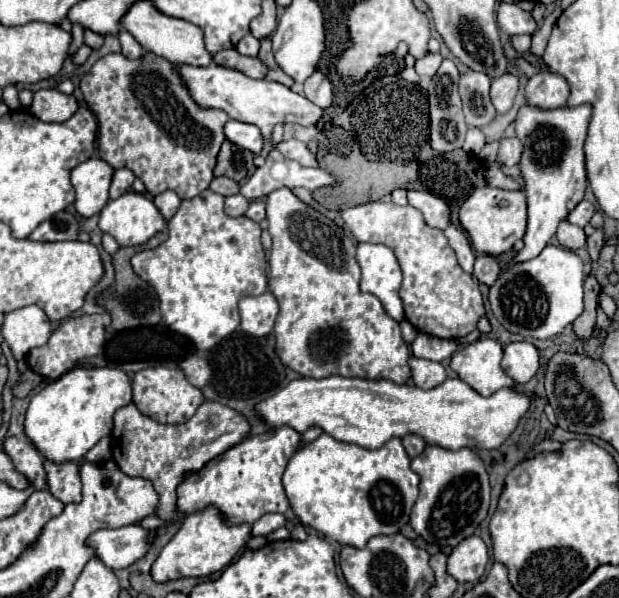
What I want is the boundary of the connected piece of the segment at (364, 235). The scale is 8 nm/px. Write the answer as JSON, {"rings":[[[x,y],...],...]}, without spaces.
{"rings":[[[369,202],[341,210],[341,218],[359,242],[381,242],[395,252],[403,270],[399,296],[403,300],[405,318],[417,332],[451,340],[475,330],[477,320],[485,314],[479,284],[457,264],[455,252],[443,232],[427,226],[415,208],[395,206],[393,202]]]}

